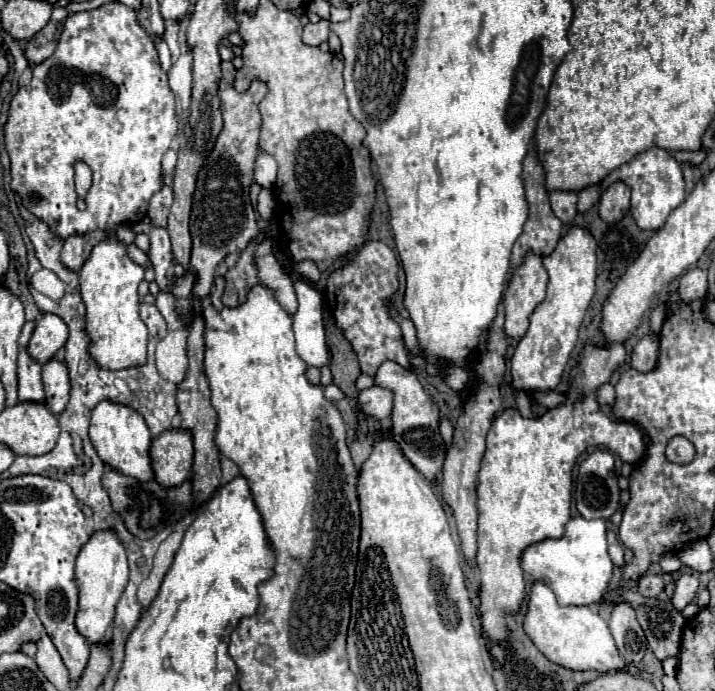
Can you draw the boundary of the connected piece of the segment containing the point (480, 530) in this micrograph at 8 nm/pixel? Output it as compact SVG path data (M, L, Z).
M612 344L610 348L588 346L588 348L580 354L580 362L578 362L578 366L572 370L572 378L570 378L572 386L570 386L570 390L568 390L568 400L566 400L562 406L558 406L558 408L546 412L546 414L544 414L542 418L538 418L538 420L522 418L522 416L518 414L518 410L508 408L508 410L504 410L504 412L494 420L494 424L492 424L492 428L490 428L490 432L488 432L488 438L486 438L486 454L484 454L482 468L480 468L480 474L478 474L478 502L476 502L476 506L478 506L476 564L478 564L478 572L480 572L480 624L482 624L482 632L486 634L486 642L490 644L490 656L492 656L496 662L504 662L504 656L512 654L512 652L506 648L506 644L508 644L508 624L506 624L506 618L508 618L508 616L514 616L514 614L522 608L522 602L524 602L524 596L526 596L524 572L522 572L522 568L520 568L520 566L522 566L522 564L520 564L520 560L522 560L522 552L524 552L528 546L538 544L538 542L542 542L542 540L548 540L548 538L562 538L562 536L564 536L564 526L566 526L566 522L570 520L570 502L572 502L572 496L570 496L570 494L572 494L572 468L574 468L576 458L578 458L578 456L588 448L588 444L590 444L590 446L592 446L592 444L606 446L606 448L610 448L612 452L620 454L620 458L622 458L624 462L630 462L630 464L640 462L642 456L644 456L646 446L644 446L642 432L640 432L634 424L626 422L626 420L612 420L612 418L608 418L608 416L602 412L602 408L596 404L596 394L594 394L596 388L598 388L600 384L604 384L604 382L610 382L614 370L618 370L624 362L626 362L626 348L624 348L624 344Z

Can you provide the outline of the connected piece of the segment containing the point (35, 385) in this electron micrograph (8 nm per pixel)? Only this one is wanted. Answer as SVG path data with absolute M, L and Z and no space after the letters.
M26 322L20 334L20 358L18 358L18 400L20 402L44 402L44 390L42 390L42 380L40 380L40 370L42 366L28 358L26 346L32 336L34 322Z

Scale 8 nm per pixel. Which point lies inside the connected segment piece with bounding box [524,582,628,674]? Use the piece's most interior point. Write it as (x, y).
(576, 637)

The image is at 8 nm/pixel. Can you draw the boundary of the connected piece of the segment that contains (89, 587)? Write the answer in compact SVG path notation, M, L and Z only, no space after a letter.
M112 530L92 534L88 544L80 550L80 554L76 558L76 584L80 590L80 606L76 612L76 630L88 640L88 644L98 644L108 632L108 628L114 620L116 602L120 600L120 596L128 584L126 550Z

